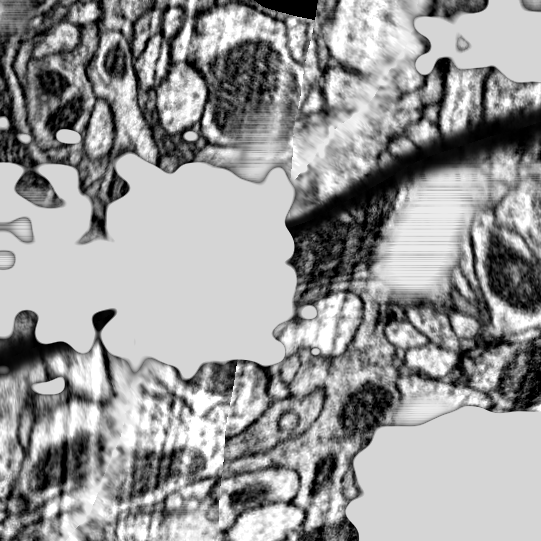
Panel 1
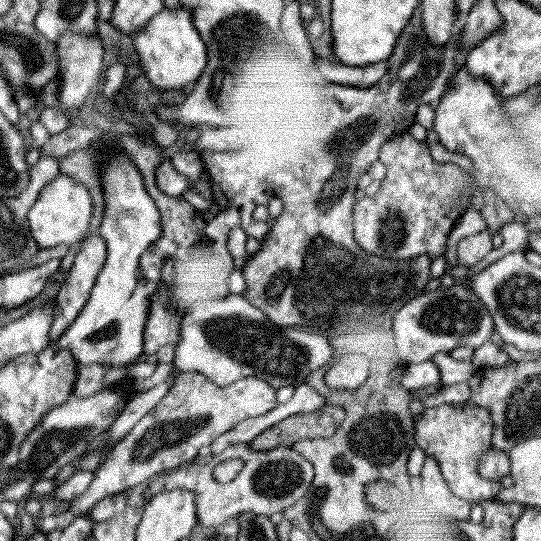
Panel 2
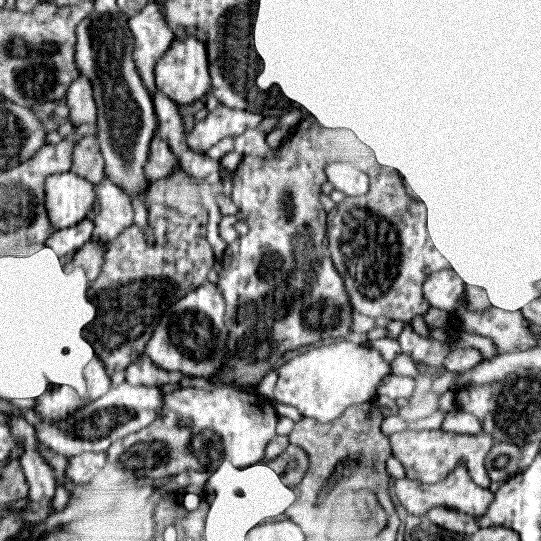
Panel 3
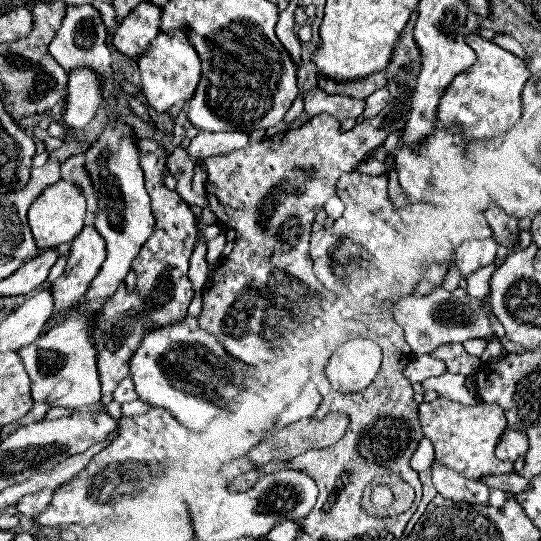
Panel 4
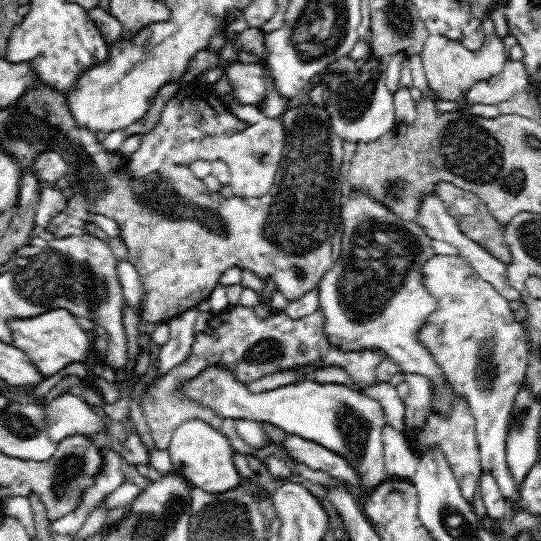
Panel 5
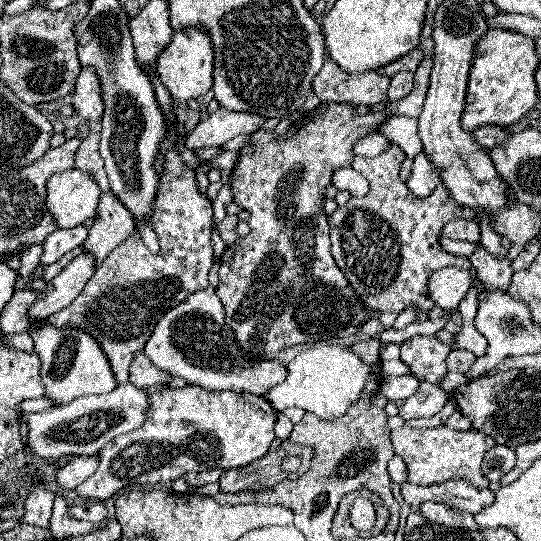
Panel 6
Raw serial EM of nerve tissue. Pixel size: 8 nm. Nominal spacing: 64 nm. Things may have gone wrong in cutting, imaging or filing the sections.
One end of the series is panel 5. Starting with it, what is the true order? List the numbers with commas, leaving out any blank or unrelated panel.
5, 2, 4, 1, 6, 3

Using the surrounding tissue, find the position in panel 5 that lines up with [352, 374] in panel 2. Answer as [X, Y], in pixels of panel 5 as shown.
[399, 184]

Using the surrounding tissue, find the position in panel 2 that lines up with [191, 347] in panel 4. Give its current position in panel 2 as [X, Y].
[228, 314]

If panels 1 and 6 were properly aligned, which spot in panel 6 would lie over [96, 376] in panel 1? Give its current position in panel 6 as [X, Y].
[104, 378]

